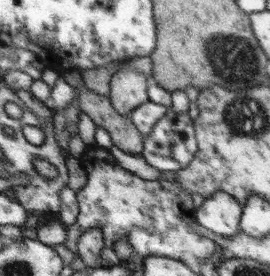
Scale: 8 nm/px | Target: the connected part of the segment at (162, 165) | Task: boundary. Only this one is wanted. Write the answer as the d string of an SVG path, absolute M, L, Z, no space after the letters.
M169 107L154 129L145 136L147 163L160 171L185 170L199 150L195 122L188 112Z

